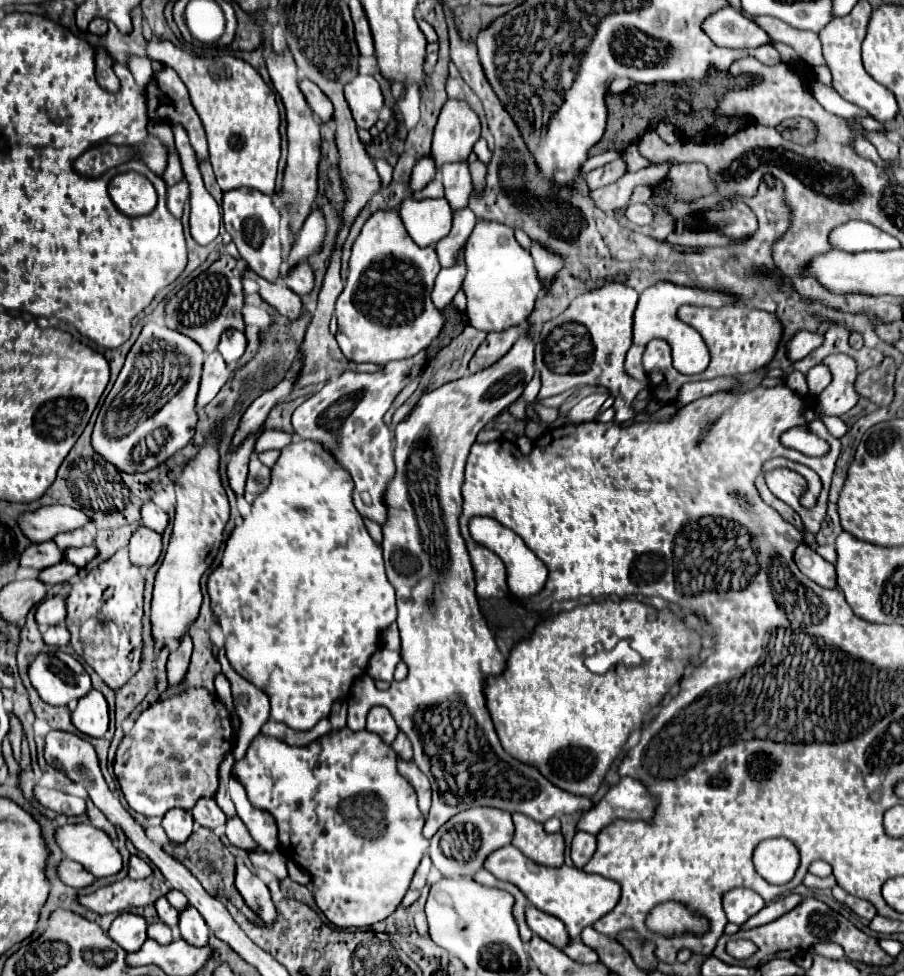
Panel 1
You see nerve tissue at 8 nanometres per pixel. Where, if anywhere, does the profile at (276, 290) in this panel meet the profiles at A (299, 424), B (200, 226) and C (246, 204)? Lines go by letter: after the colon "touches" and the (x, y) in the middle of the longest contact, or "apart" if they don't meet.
A: apart
B: apart
C: touches (269, 281)

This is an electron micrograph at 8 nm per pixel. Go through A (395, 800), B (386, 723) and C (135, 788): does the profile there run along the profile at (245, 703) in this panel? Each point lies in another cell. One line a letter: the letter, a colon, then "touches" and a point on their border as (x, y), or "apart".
A: touches (247, 747)
B: apart
C: touches (234, 741)

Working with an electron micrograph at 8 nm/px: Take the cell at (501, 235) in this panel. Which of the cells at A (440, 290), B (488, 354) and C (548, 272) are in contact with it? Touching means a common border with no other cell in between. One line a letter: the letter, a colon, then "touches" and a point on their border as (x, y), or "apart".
A: touches (465, 273)
B: touches (507, 328)
C: touches (535, 270)

